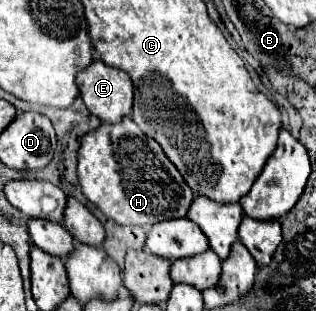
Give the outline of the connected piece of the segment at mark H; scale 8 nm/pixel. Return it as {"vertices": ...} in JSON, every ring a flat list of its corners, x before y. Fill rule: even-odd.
{"vertices":[[123,116,123,120,117,124,103,122,99,128,87,132,81,138,81,146,77,150,77,172,79,172,79,184,83,188,83,194,107,218,113,218,117,224,153,226,163,220,183,218,193,200,191,188,187,186,187,182,183,180,175,164,165,156,163,148,153,138,145,136,129,116]]}

